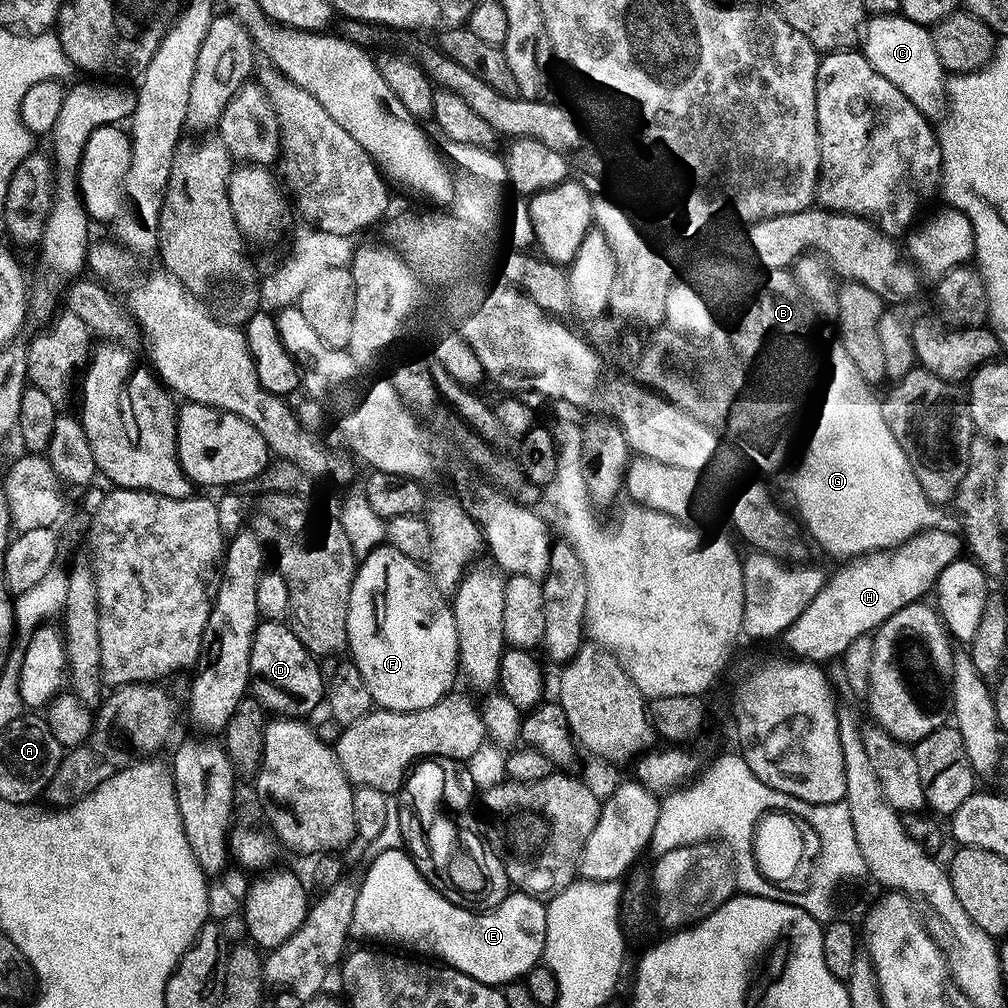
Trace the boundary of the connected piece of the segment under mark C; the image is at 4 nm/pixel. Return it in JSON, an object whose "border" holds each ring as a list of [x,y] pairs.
{"border":[[[903,14],[895,16],[874,16],[867,21],[862,32],[862,51],[870,66],[890,78],[924,117],[943,117],[946,112],[946,73],[938,54],[934,54],[931,31],[925,25],[916,24]]]}

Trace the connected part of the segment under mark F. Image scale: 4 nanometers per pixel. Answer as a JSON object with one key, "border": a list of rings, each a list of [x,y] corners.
{"border":[[[387,542],[380,544],[368,556],[363,557],[359,561],[356,577],[353,580],[353,588],[350,590],[346,630],[348,631],[347,651],[352,651],[349,652],[350,659],[358,666],[358,670],[362,670],[362,678],[366,678],[366,686],[370,686],[373,705],[396,712],[422,711],[424,708],[431,708],[453,691],[452,683],[455,682],[456,676],[458,680],[458,665],[460,662],[460,647],[458,646],[454,614],[445,593],[436,589],[436,584],[433,582],[427,567],[421,561],[406,558],[406,554],[394,550],[391,544]]]}

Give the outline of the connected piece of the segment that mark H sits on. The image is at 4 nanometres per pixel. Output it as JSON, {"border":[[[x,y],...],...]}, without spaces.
{"border":[[[937,526],[919,532],[896,548],[855,557],[845,563],[848,564],[845,568],[825,579],[822,590],[818,590],[806,610],[802,610],[796,621],[782,633],[782,641],[793,657],[813,662],[836,660],[844,655],[852,640],[875,633],[895,612],[927,597],[924,595],[935,589],[942,570],[961,556],[961,537],[956,532],[947,532],[944,526]]]}

